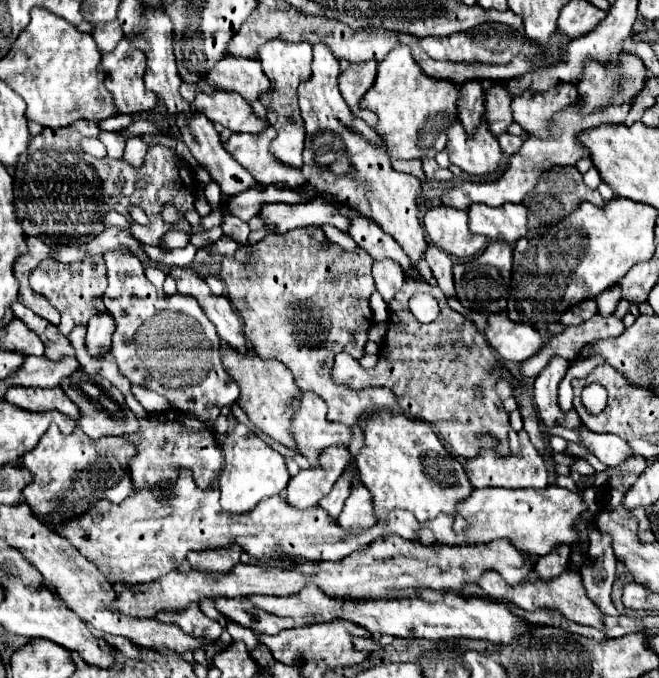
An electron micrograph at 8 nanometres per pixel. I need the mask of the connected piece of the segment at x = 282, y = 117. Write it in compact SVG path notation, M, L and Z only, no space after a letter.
M272 40L266 42L260 50L258 50L258 58L262 62L262 68L268 76L268 80L272 82L270 90L260 98L262 104L266 106L266 120L270 122L270 126L274 126L276 130L276 138L270 144L270 152L272 156L292 168L302 168L302 150L304 150L304 122L300 118L300 110L298 110L298 96L296 96L296 88L302 80L310 78L310 64L312 64L312 46L308 42L300 42L300 44L286 44L280 40Z

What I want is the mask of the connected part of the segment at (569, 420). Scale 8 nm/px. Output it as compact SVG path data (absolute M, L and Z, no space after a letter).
M552 358L548 366L534 380L534 406L540 420L546 426L564 426L578 428L582 422L576 412L562 412L558 406L558 384L568 370L568 362L562 358Z

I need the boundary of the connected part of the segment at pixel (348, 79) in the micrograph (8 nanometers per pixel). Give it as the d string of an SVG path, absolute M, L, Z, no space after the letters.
M362 62L362 64L350 64L338 76L338 86L340 86L342 96L346 98L346 104L352 108L352 112L356 116L360 116L362 120L366 120L366 124L370 124L370 126L376 124L374 114L364 112L364 110L358 110L358 108L360 108L362 94L366 94L366 90L374 82L374 76L376 76L374 70L376 70L376 64L374 62Z

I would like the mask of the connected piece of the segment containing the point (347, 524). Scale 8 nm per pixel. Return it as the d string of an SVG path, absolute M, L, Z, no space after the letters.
M362 482L352 490L342 514L338 516L338 522L346 530L368 530L376 524L374 504L370 502L370 492L362 486Z

